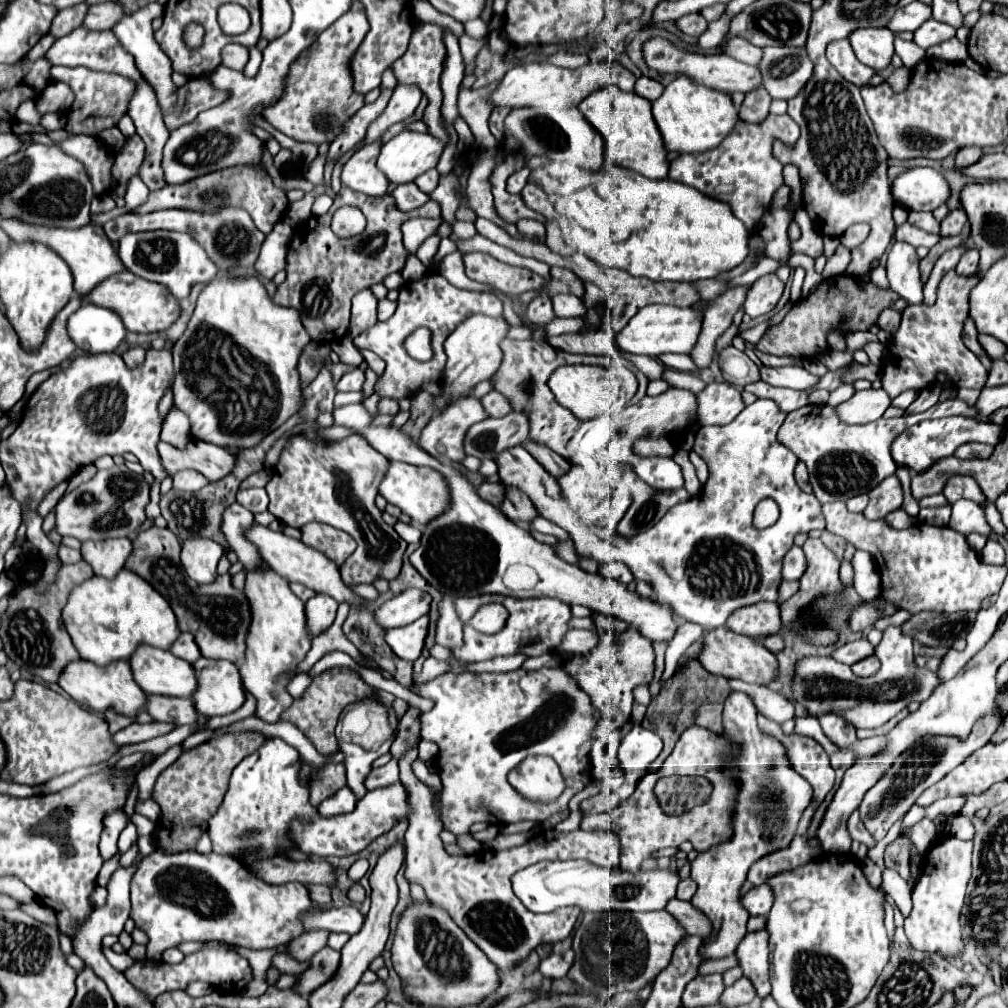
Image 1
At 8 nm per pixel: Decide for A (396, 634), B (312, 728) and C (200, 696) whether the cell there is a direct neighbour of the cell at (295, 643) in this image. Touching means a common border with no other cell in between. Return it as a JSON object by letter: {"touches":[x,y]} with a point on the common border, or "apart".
{"A":"apart","B":{"touches":[285,709]},"C":{"touches":[240,677]}}

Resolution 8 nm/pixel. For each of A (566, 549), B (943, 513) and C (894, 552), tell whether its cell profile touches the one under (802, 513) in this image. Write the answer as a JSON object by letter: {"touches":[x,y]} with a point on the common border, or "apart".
{"A":{"touches":[574,546]},"B":"apart","C":{"touches":[823,516]}}

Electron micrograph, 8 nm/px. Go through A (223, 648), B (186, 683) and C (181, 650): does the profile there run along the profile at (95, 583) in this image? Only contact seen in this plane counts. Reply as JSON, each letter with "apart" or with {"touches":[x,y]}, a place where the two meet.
{"A":{"touches":[158,593]},"B":{"touches":[148,645]},"C":{"touches":[174,640]}}

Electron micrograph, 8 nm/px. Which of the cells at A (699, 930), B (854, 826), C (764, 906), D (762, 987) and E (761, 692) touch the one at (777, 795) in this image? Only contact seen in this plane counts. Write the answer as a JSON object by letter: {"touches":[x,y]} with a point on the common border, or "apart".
{"A":{"touches":[706,917]},"B":"apart","C":{"touches":[744,906]},"D":{"touches":[740,941]},"E":{"touches":[749,696]}}

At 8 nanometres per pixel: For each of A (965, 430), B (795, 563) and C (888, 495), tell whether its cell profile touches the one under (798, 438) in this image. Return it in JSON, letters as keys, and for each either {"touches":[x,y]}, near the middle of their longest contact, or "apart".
{"A":{"touches":[929,419]},"B":"apart","C":{"touches":[880,482]}}

